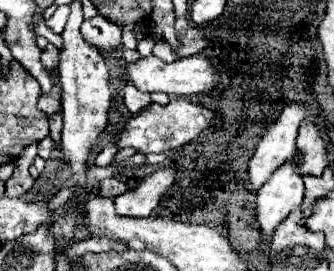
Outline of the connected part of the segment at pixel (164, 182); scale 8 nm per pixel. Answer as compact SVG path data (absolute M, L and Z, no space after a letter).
M164 166L154 174L146 176L142 182L138 182L134 190L114 198L118 216L148 218L152 210L158 206L162 194L170 188L170 184L176 182L176 178L176 166Z

